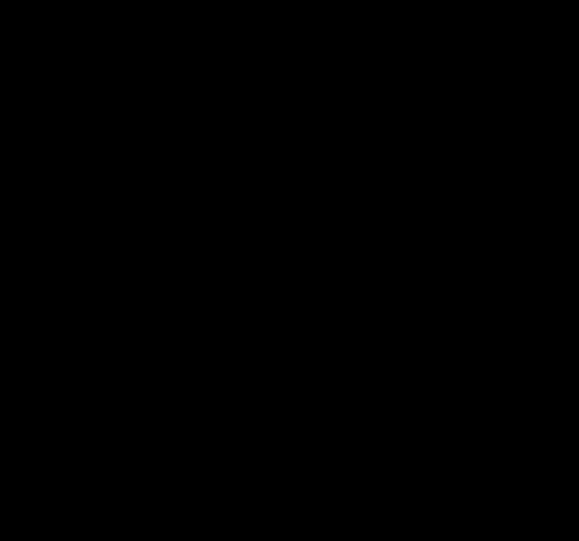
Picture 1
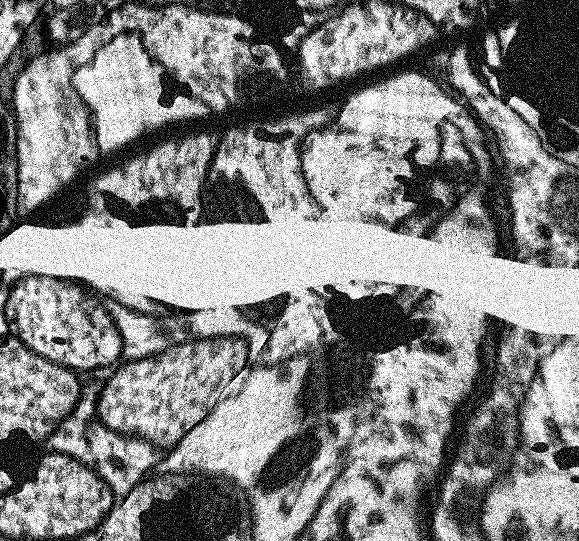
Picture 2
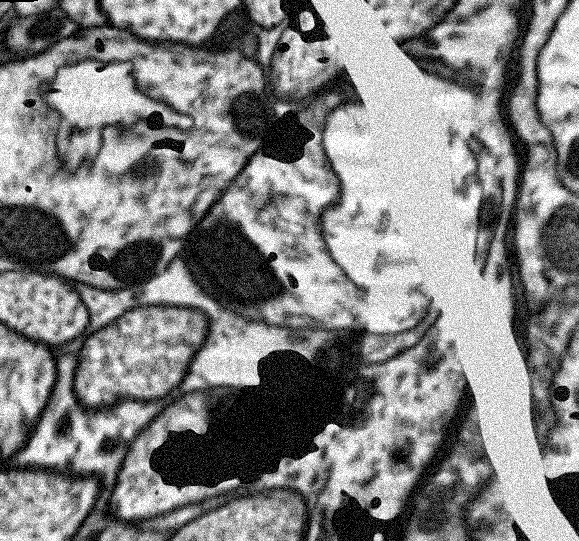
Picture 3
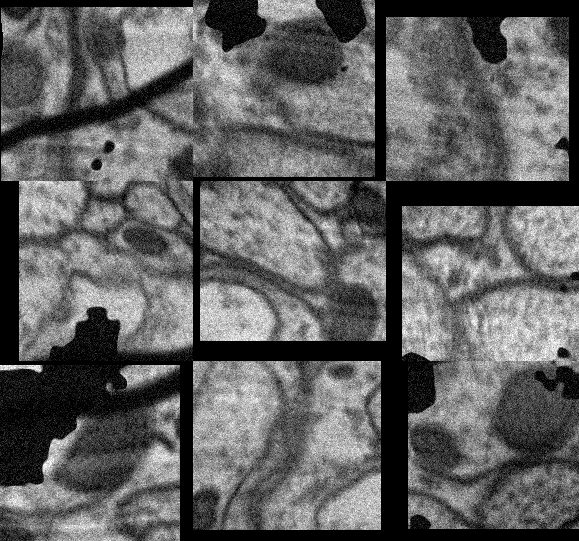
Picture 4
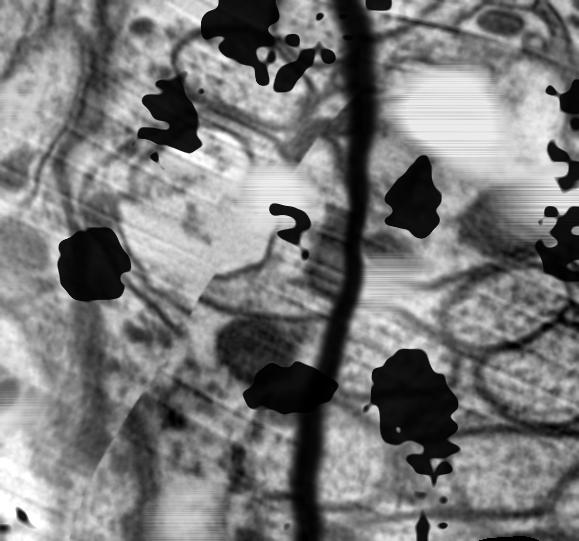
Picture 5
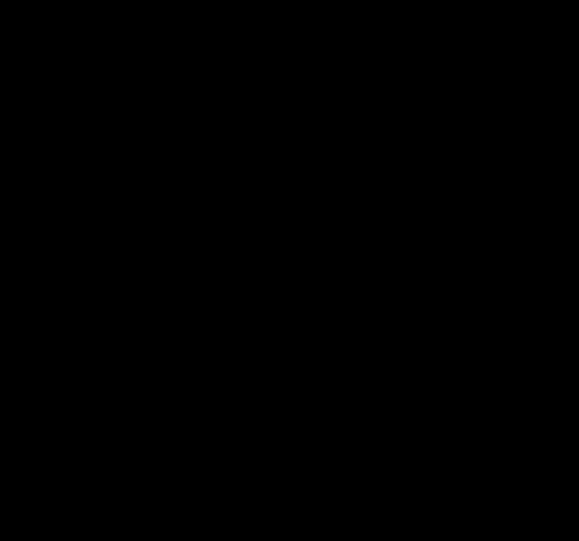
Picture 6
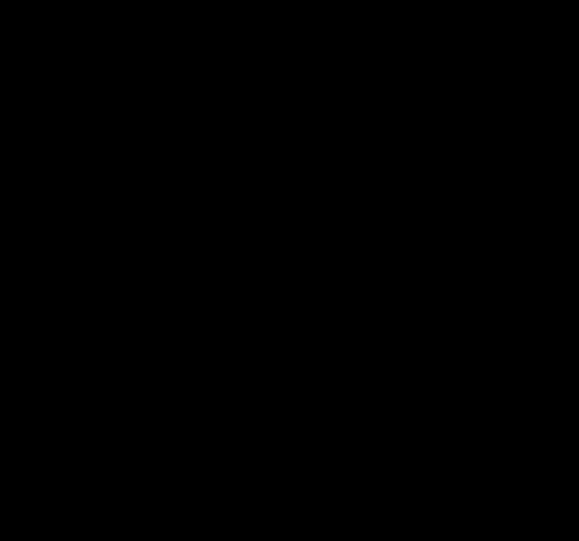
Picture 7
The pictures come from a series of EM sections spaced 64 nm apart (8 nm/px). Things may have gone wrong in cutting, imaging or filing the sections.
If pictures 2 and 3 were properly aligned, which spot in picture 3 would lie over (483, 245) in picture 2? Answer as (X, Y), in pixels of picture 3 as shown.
(502, 287)

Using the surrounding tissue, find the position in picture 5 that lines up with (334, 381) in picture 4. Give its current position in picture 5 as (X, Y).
(136, 36)

